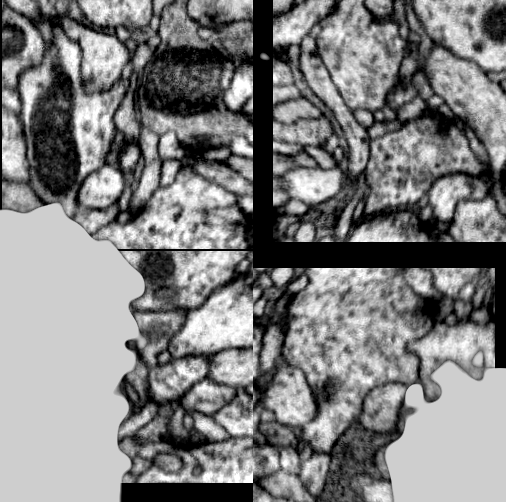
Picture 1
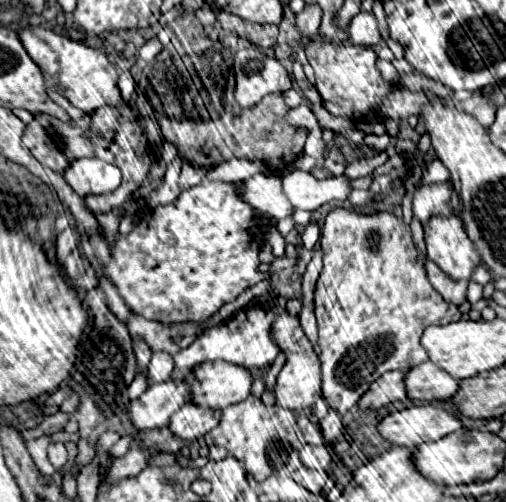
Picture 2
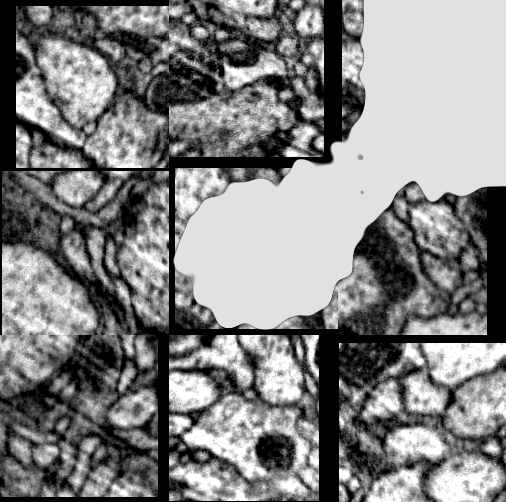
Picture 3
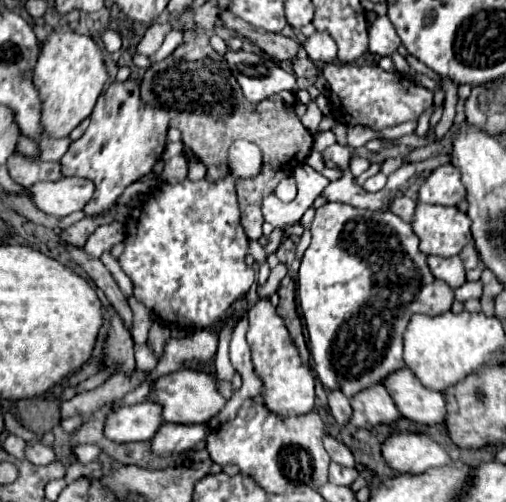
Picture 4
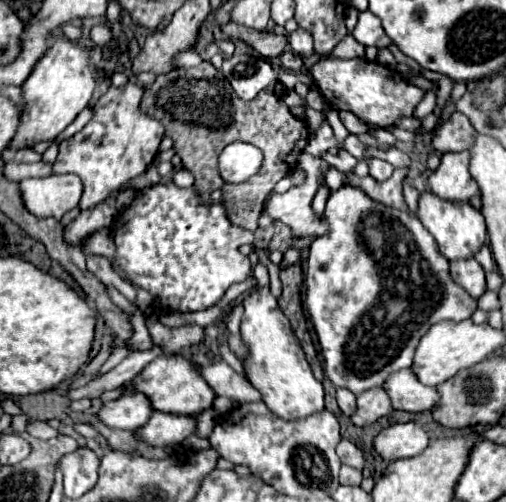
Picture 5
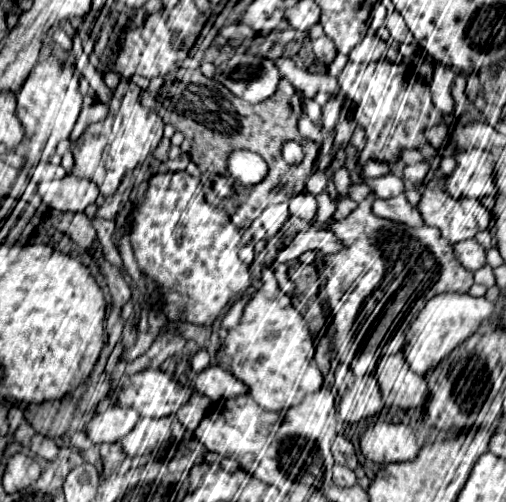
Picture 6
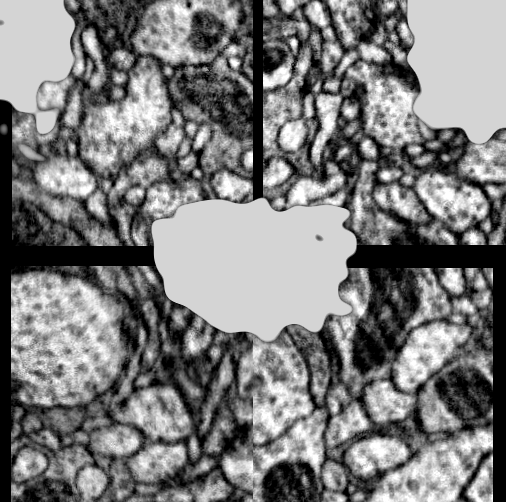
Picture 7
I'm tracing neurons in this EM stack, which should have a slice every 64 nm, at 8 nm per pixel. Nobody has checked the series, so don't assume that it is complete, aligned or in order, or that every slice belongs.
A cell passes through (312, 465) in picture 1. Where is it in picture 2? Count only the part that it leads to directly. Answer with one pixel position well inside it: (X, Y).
(332, 422)

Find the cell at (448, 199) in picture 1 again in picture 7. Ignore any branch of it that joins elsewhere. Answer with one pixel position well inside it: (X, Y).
(489, 160)

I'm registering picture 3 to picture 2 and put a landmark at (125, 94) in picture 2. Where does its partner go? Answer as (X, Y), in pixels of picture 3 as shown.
(132, 99)

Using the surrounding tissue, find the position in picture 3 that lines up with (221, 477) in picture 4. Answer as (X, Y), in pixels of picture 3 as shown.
(197, 466)

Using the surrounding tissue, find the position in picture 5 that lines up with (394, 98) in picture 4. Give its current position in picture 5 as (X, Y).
(384, 89)

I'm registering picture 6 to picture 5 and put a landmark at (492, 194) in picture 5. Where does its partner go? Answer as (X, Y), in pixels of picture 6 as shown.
(501, 193)

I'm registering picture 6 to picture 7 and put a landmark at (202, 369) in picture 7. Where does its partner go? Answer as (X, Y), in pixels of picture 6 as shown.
(179, 359)

